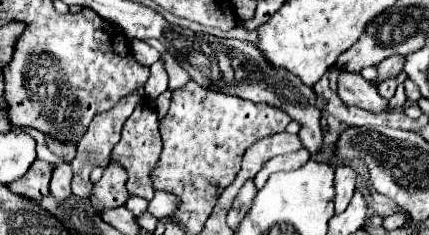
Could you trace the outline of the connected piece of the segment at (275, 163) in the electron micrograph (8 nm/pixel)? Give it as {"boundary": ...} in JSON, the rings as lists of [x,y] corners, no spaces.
{"boundary":[[[301,149],[297,153],[289,153],[289,155],[281,155],[281,157],[273,157],[269,159],[261,171],[255,175],[253,183],[257,189],[261,189],[265,185],[265,181],[269,179],[271,173],[277,173],[277,171],[291,171],[291,169],[299,169],[305,161],[309,159],[309,151],[307,149]]]}

